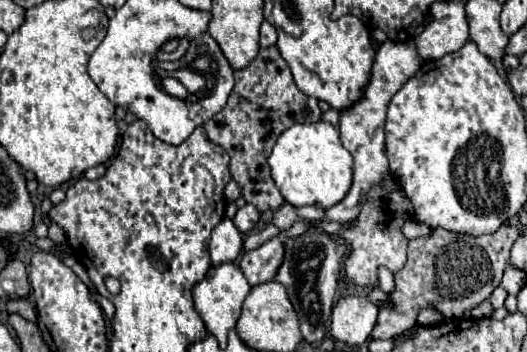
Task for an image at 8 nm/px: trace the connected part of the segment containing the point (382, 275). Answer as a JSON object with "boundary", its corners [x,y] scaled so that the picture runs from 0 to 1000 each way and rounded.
{"boundary":[[[721,761],[717,767],[717,790],[721,790],[721,824],[732,830],[732,835],[744,835],[748,830],[748,778],[736,767],[736,761]]]}

